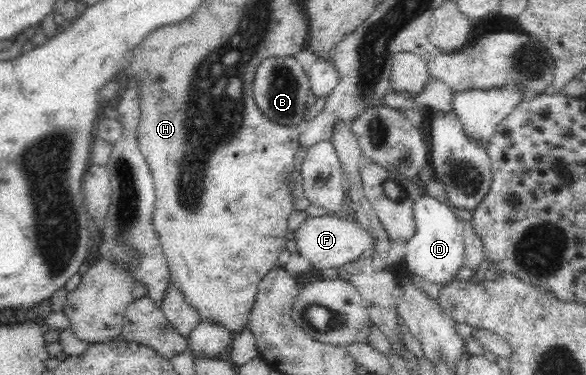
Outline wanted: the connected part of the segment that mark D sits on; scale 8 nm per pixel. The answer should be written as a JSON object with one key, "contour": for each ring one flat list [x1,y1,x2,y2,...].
{"contour":[[422,193,413,201,414,235,406,242,405,265,411,275,419,275,429,283,445,286,463,265,463,230,453,214,453,209,439,202,435,197]]}

